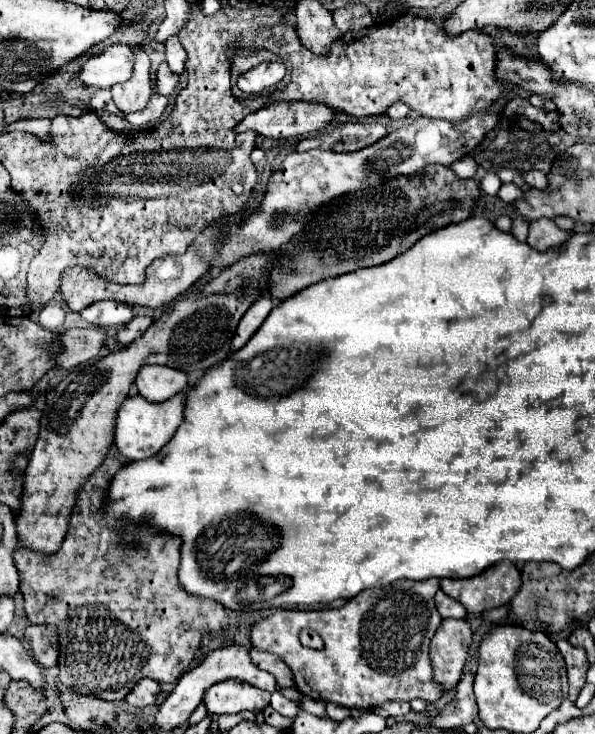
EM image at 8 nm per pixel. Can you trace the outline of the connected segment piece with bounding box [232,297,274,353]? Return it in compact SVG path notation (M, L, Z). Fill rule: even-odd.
M262 297L258 301L254 301L254 305L244 313L242 321L238 323L236 335L232 339L232 353L242 349L248 343L248 339L258 331L258 327L264 323L264 319L272 311L272 307L274 307L274 303L270 297Z

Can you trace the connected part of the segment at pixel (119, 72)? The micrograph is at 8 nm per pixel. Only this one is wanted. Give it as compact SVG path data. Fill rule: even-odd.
M112 45L104 53L94 55L80 69L80 79L98 89L110 89L112 85L124 83L132 77L136 47L132 45Z

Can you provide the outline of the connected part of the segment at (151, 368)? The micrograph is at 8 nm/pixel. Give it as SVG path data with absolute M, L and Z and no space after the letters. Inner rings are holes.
M146 365L140 369L136 387L140 395L150 403L162 403L174 397L188 385L188 375L178 369L170 369L164 365Z

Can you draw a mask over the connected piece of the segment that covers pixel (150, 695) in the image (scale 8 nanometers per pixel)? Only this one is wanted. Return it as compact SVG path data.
M142 679L138 681L138 685L134 685L134 689L128 693L126 701L132 705L132 707L148 707L148 705L154 705L156 701L156 695L160 691L160 685L156 681L150 681L150 679Z

